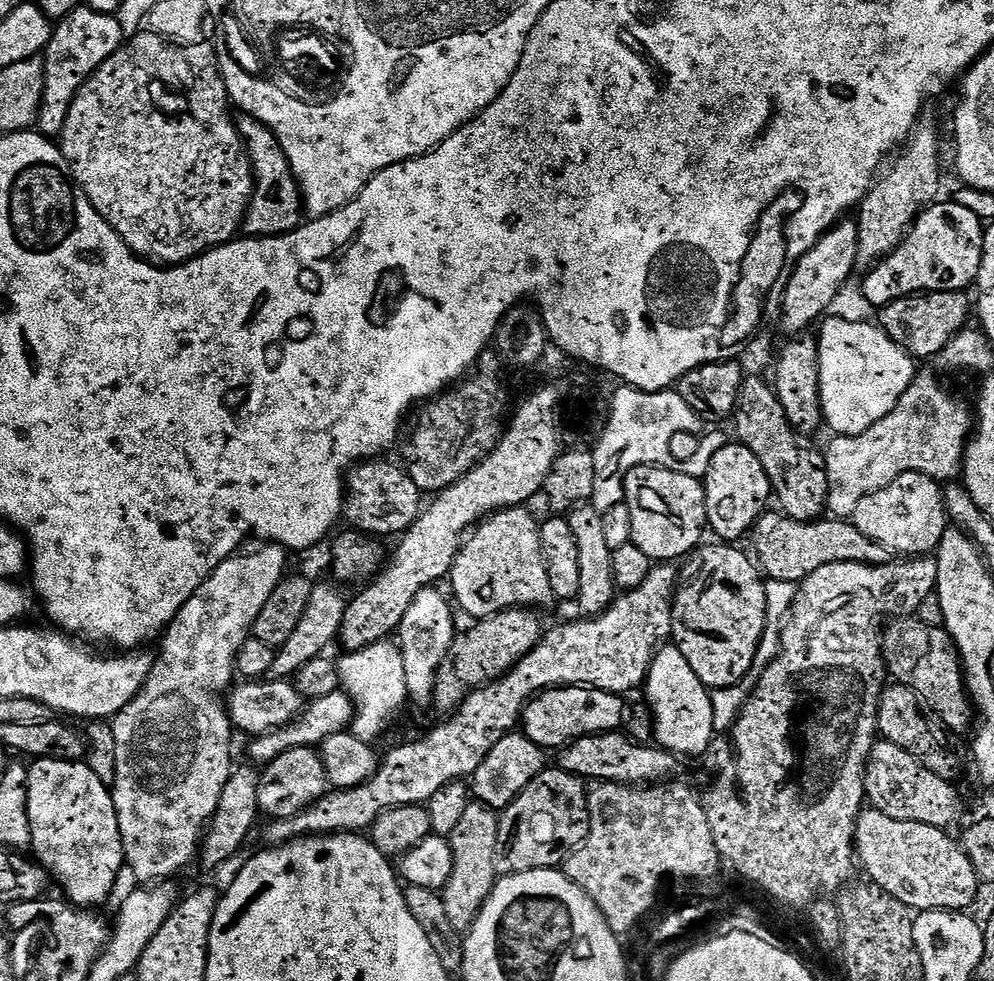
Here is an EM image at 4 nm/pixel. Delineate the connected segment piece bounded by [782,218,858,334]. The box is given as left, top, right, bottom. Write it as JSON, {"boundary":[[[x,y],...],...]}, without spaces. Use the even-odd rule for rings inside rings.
{"boundary":[[[845,218],[835,224],[813,248],[807,252],[792,270],[792,277],[784,288],[782,317],[788,334],[804,334],[812,323],[825,315],[824,311],[836,300],[844,283],[856,272],[858,258],[858,226],[855,219]],[[817,319],[817,320],[816,320]],[[816,320],[816,321],[815,321]]]}

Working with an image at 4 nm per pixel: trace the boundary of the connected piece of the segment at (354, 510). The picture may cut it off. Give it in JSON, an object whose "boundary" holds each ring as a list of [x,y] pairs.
{"boundary":[[[373,458],[357,464],[349,471],[342,516],[345,521],[352,523],[349,525],[355,531],[373,538],[396,538],[407,532],[408,527],[420,516],[424,499],[420,488],[414,485],[408,471],[397,464],[391,464],[388,458]]]}

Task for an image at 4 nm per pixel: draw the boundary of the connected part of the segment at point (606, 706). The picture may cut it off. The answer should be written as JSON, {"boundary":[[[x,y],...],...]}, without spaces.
{"boundary":[[[550,688],[534,697],[524,707],[522,732],[542,750],[559,750],[583,736],[597,736],[599,732],[617,731],[626,720],[624,700],[623,695],[597,688]]]}

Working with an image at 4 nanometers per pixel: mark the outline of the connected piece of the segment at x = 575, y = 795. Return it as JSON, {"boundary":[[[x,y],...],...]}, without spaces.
{"boundary":[[[548,766],[516,795],[499,817],[496,870],[500,876],[543,868],[559,869],[588,837],[592,821],[588,788],[585,781],[573,772]]]}

